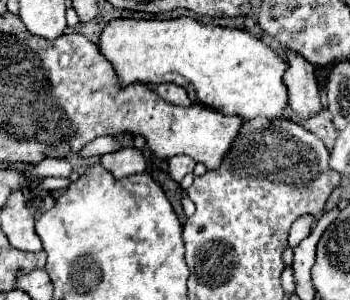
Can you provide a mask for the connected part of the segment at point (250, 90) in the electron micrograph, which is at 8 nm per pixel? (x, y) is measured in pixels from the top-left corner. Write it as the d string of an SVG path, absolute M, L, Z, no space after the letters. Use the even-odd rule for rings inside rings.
M113 18L105 24L99 36L101 54L113 64L113 70L119 78L119 86L129 86L133 82L143 84L163 84L173 82L183 86L193 104L205 104L223 114L235 114L243 120L255 120L259 116L267 120L283 118L289 106L287 88L283 84L283 74L287 72L287 62L279 58L267 44L257 40L245 30L221 28L199 24L193 18L175 18L175 20L133 20L133 18Z

